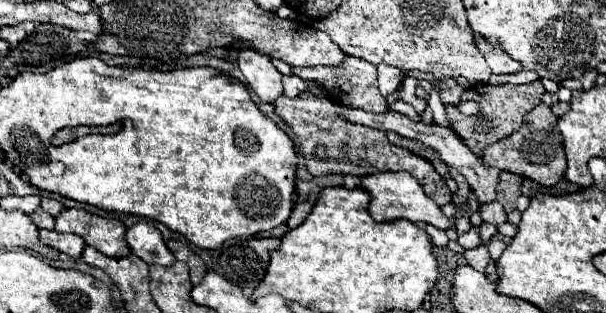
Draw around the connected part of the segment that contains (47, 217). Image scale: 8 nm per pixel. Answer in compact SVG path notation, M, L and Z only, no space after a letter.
M44 209L34 211L34 213L30 215L30 219L32 219L32 223L34 223L36 227L40 227L40 229L54 229L54 217L52 217L50 213L46 213Z

